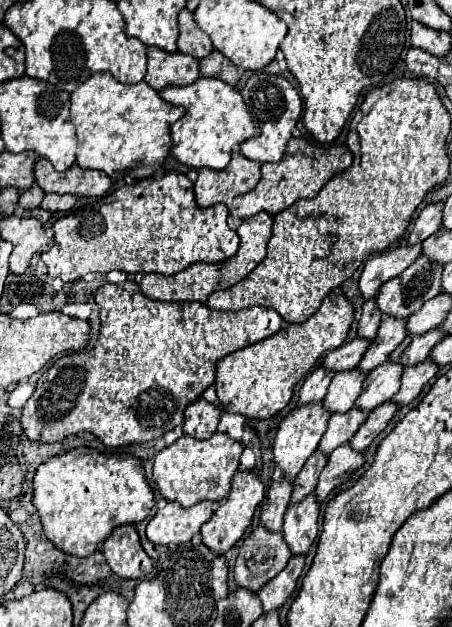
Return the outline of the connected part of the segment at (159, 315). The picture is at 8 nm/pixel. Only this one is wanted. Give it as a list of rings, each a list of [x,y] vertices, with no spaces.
[[[129,280],[125,284],[121,284],[121,286],[115,286],[115,284],[101,286],[97,290],[97,294],[95,294],[95,300],[97,300],[99,310],[101,310],[101,332],[99,332],[97,344],[95,344],[95,348],[91,352],[73,352],[73,354],[67,354],[67,356],[55,360],[53,366],[47,372],[43,372],[43,376],[37,382],[37,388],[35,388],[33,396],[27,400],[25,408],[23,408],[23,414],[21,414],[23,434],[29,440],[51,444],[51,442],[59,442],[59,440],[63,440],[67,436],[77,436],[79,432],[91,432],[105,444],[105,448],[123,448],[123,446],[129,446],[129,444],[143,444],[143,442],[161,438],[165,432],[173,430],[175,426],[179,426],[183,422],[185,408],[191,402],[195,402],[215,382],[215,364],[217,364],[217,360],[221,360],[223,356],[227,356],[227,354],[231,354],[235,350],[241,350],[241,348],[245,348],[249,344],[255,344],[255,342],[263,340],[263,338],[269,338],[271,334],[275,334],[281,328],[281,316],[273,308],[253,306],[253,308],[239,310],[239,312],[217,312],[217,310],[209,310],[201,302],[157,302],[157,300],[149,300],[147,296],[143,296],[139,286],[135,282],[129,282]]]

